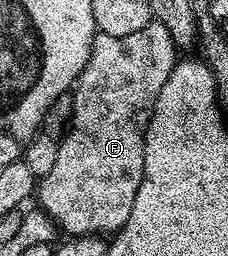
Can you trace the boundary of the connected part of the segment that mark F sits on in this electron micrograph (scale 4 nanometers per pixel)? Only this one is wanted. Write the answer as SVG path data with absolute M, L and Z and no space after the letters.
M152 19L142 30L134 31L131 35L112 36L98 32L97 36L93 38L91 55L87 59L83 71L77 76L75 88L72 90L73 118L69 124L69 132L60 138L59 156L55 159L55 164L51 167L51 171L47 171L47 175L40 178L39 181L39 197L41 193L40 208L44 209L53 218L62 234L65 233L70 238L86 235L106 235L105 233L113 235L127 223L127 215L131 215L131 207L135 204L135 195L139 195L139 187L145 178L145 128L149 120L151 120L155 99L159 95L159 91L163 91L163 83L167 83L167 79L177 65L178 60L179 50L177 44L171 39L167 27L163 27L163 23L156 19Z

